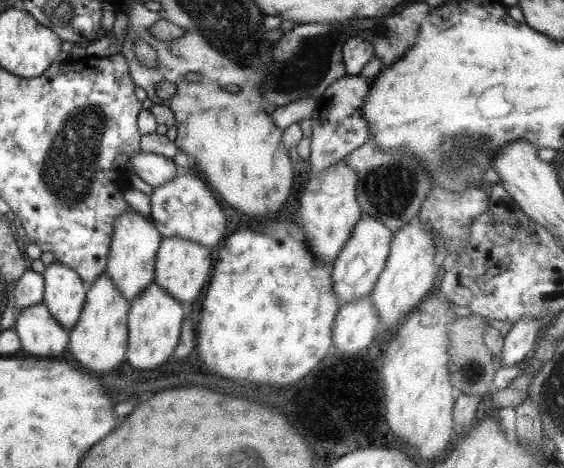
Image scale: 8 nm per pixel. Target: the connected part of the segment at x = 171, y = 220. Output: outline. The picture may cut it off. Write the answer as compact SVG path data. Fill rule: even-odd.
M193 166L189 169L178 168L178 173L176 173L174 179L170 179L168 183L154 188L152 195L150 195L150 219L154 223L154 227L158 229L163 237L189 239L216 250L222 244L222 237L226 233L226 215L224 215L218 199L214 197L214 193L212 192L212 189L210 189L209 185Z

